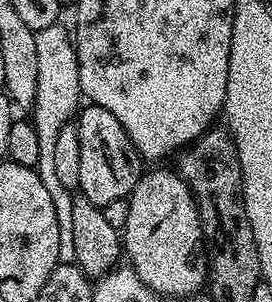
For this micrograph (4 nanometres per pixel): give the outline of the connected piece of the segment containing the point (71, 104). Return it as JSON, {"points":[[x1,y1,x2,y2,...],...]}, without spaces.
{"points":[[61,22,49,25,48,29,37,32,36,34,36,57,38,58,39,75,36,76,36,101,32,108,32,122,36,133,39,134,39,159,36,170,40,178,45,181,54,181,56,179,55,172,55,144,60,131,75,118,76,112,79,110,80,102,83,98,80,89,80,73,78,72,78,54,74,48,74,40,71,32,66,31]]}

